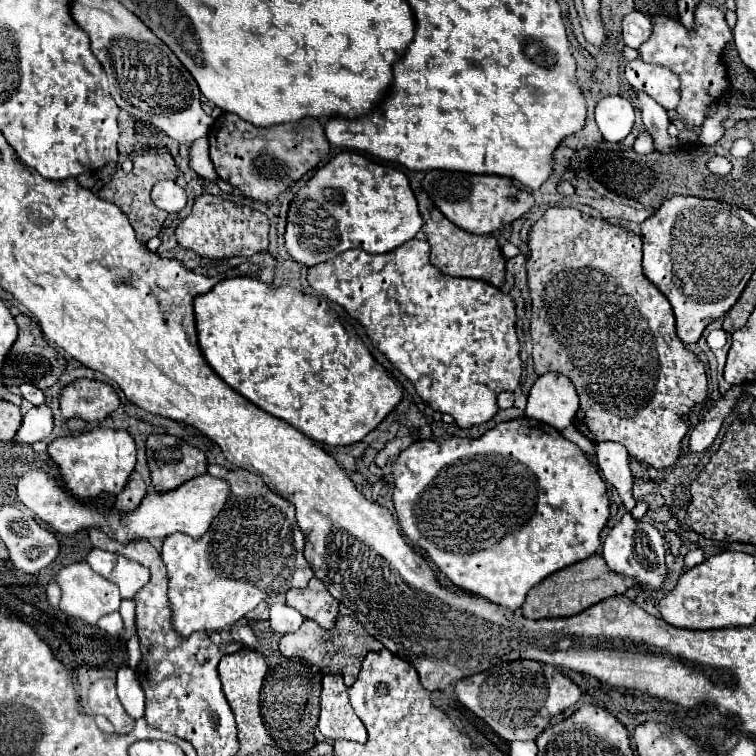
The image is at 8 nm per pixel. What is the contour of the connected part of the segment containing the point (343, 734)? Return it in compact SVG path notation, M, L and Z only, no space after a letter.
M326 674L322 678L322 712L318 728L328 740L344 738L364 744L368 738L364 724L356 718L348 702L348 688L340 674Z

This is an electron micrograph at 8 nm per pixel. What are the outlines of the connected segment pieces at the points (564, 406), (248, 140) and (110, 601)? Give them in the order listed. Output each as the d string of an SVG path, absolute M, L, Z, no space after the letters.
M548 372L540 376L528 394L526 416L540 420L556 430L564 430L572 424L578 410L578 394L574 384L562 376Z
M224 112L214 120L208 140L210 158L220 180L238 188L244 196L260 202L274 202L288 186L298 182L306 172L314 170L330 152L324 124L314 118L296 122L294 138L294 124L258 128L244 122L236 114Z
M76 562L76 564L70 564L70 566L62 568L56 574L56 582L62 590L60 610L66 612L68 616L80 618L88 624L96 624L104 614L110 614L110 612L118 610L122 601L118 586L114 586L110 580L94 574L94 570L90 570L90 566L86 566L86 562Z

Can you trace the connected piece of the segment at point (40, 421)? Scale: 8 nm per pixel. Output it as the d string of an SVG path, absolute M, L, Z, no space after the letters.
M38 406L24 414L24 420L16 434L16 440L34 444L38 440L46 440L50 436L52 428L54 428L54 418L52 418L50 406Z

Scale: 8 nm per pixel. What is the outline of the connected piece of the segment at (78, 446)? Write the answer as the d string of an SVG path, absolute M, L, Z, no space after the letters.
M94 428L78 436L56 438L50 444L48 454L58 464L66 490L70 490L78 500L92 500L102 492L120 494L136 464L136 446L132 436L126 430L110 428Z

